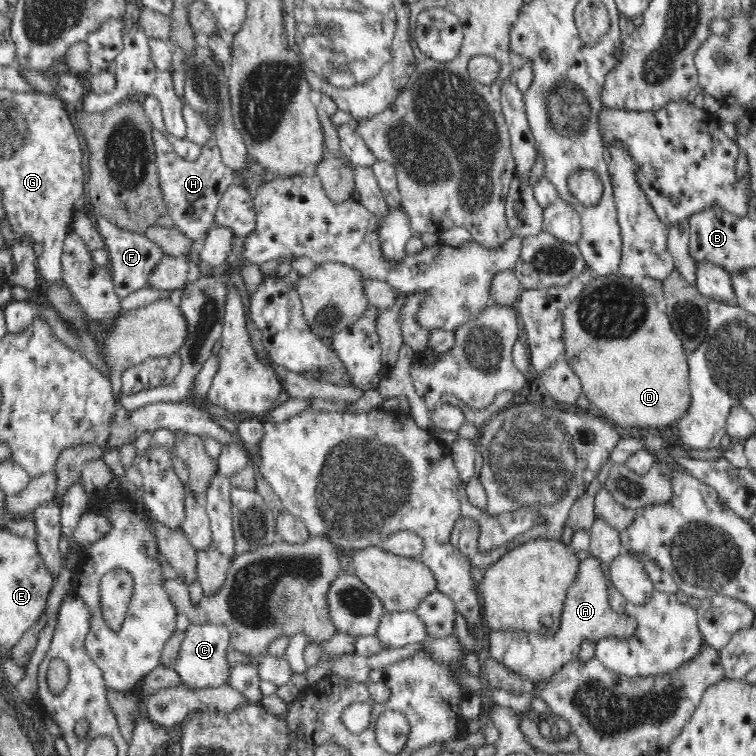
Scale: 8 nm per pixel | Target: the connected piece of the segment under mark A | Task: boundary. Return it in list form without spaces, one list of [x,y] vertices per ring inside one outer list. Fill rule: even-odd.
[[[592,556],[579,562],[577,577],[566,593],[561,623],[556,633],[546,636],[524,630],[492,630],[488,636],[489,656],[506,669],[520,672],[520,675],[534,683],[548,682],[554,674],[562,670],[562,666],[577,660],[581,644],[585,640],[598,642],[608,636],[630,638],[637,628],[637,622],[632,616],[616,614],[610,608],[608,596],[610,586],[606,585],[606,577],[600,563]]]

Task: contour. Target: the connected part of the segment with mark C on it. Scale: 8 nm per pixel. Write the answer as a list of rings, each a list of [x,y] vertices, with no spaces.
[[[218,623],[190,624],[186,629],[184,641],[180,644],[178,658],[174,660],[174,670],[183,685],[192,689],[220,688],[228,685],[230,679],[230,663],[228,663],[228,648],[230,648],[229,630]]]

